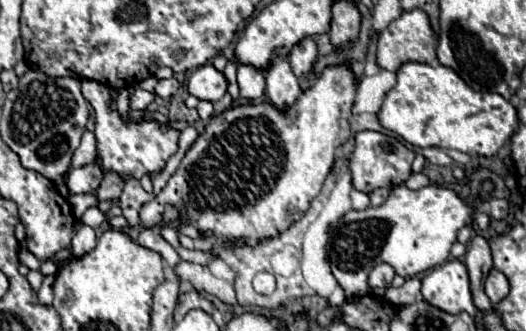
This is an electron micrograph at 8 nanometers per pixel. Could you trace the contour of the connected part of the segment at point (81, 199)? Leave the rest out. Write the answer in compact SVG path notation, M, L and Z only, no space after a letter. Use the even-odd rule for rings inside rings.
M77 194L77 196L69 198L69 204L73 208L73 216L79 220L87 208L97 204L97 198L95 198L95 194Z

